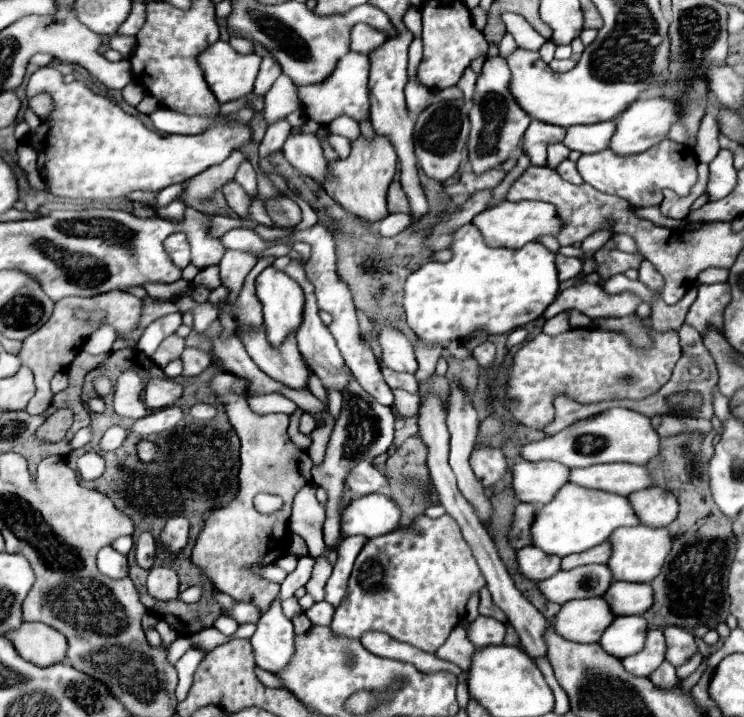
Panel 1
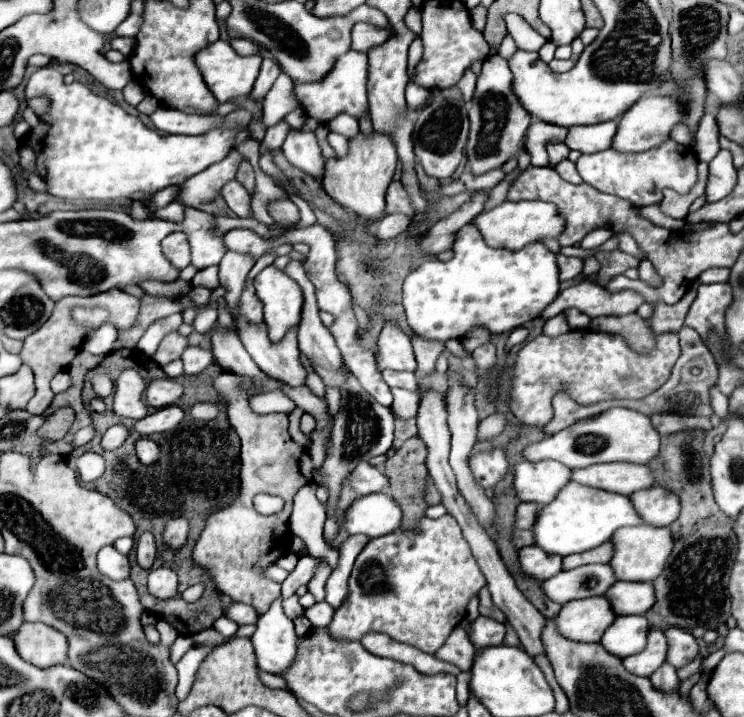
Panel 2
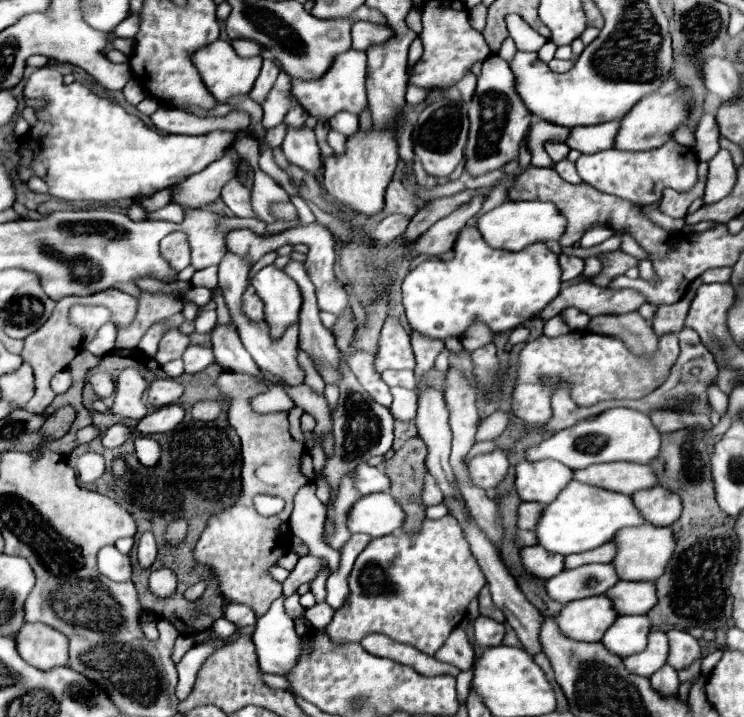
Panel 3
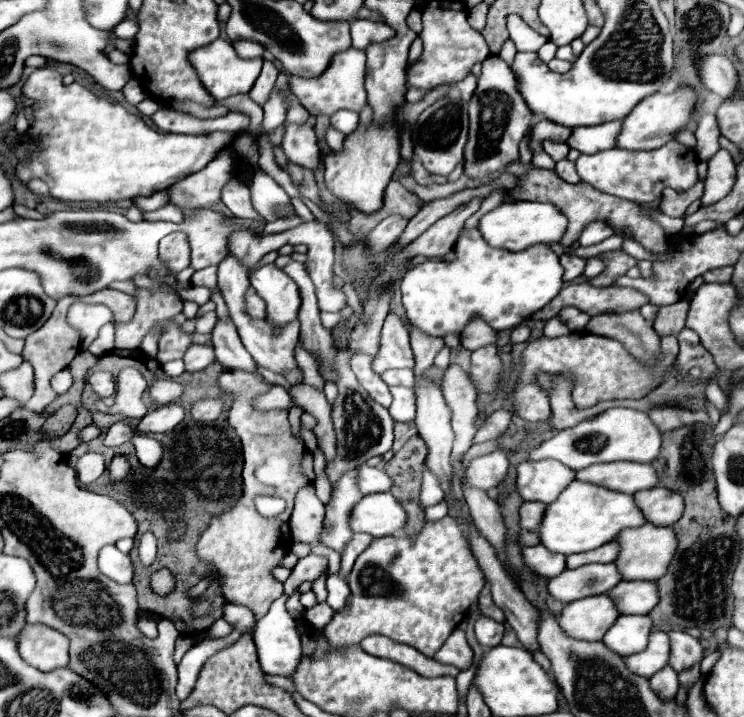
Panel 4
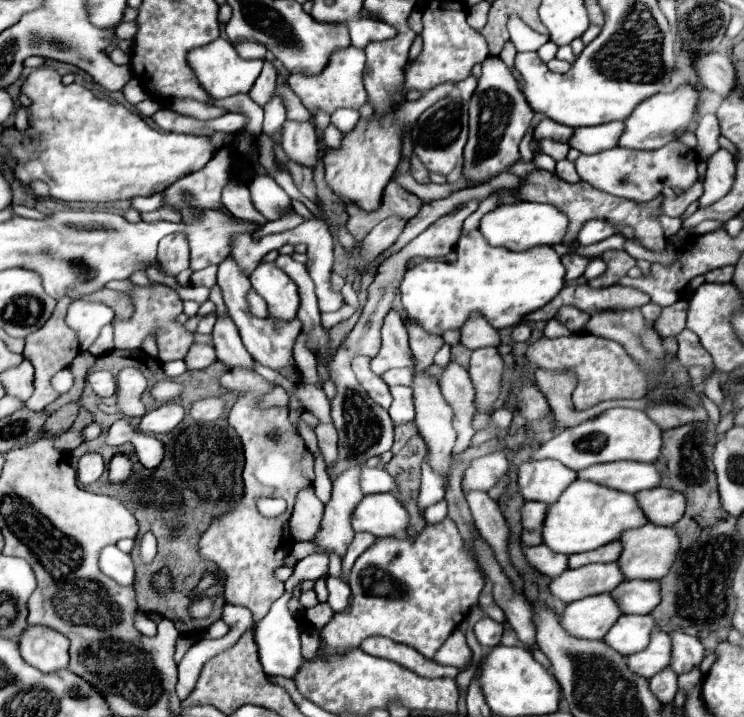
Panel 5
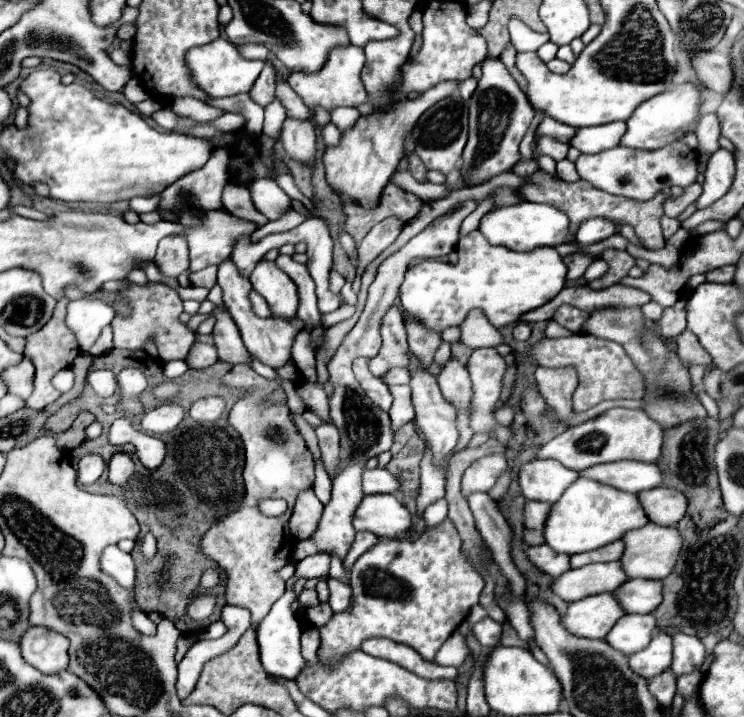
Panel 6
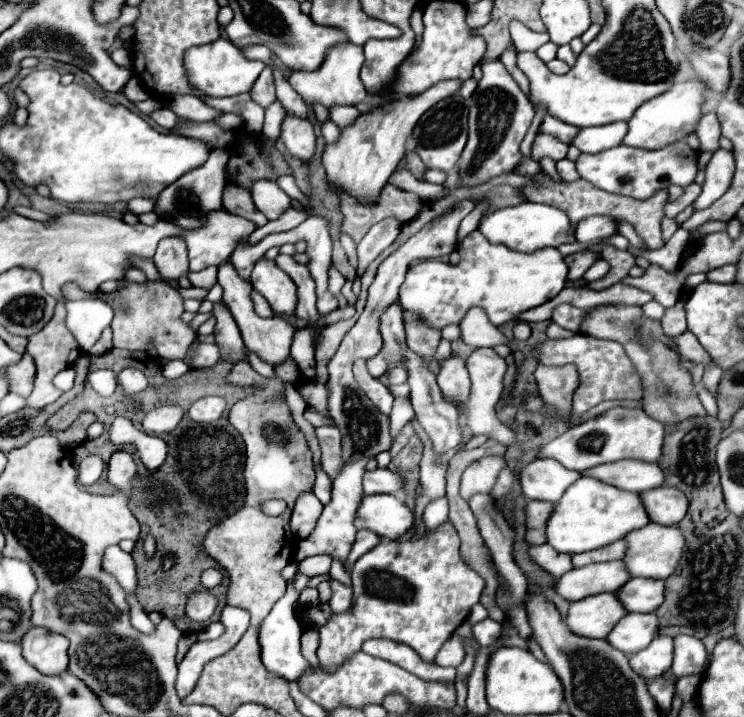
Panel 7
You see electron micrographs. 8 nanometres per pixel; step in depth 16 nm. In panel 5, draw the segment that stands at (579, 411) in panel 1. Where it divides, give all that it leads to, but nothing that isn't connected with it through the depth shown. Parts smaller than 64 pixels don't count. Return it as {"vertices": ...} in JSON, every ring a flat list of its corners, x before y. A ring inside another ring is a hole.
{"vertices":[[540,368,536,372,536,384,544,392,552,410,552,420,558,426,576,426,580,422,600,416,602,412,614,406,620,406,620,400,610,400,610,402,600,402,594,408,588,408,584,412,576,412,572,408,572,370,548,372]]}

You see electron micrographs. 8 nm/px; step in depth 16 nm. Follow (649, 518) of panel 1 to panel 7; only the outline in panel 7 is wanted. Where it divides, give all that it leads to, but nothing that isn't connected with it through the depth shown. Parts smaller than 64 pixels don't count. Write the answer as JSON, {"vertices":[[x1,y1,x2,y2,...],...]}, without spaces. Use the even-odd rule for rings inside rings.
{"vertices":[[660,486,660,488,648,490,648,492,642,492,642,500,650,520,662,526,678,524,688,512,688,498,678,488]]}

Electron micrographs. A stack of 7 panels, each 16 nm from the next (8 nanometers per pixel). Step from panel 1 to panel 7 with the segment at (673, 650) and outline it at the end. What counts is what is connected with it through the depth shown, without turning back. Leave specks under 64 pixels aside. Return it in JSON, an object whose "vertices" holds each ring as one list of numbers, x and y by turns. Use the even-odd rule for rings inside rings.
{"vertices":[[678,636,678,638,674,638,674,648,676,648,676,652,674,652,672,674,676,678,704,672,708,654,706,654,702,640,698,640,694,636]]}

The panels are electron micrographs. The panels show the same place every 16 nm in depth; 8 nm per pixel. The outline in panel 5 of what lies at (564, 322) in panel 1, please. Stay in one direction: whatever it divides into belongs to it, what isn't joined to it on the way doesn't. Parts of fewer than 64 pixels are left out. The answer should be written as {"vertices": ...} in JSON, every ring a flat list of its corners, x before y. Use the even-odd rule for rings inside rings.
{"vertices":[[548,320,544,334,546,334,548,338,560,338,560,336,570,336,572,332,570,332,568,328,560,326,560,322,558,322,558,320]]}

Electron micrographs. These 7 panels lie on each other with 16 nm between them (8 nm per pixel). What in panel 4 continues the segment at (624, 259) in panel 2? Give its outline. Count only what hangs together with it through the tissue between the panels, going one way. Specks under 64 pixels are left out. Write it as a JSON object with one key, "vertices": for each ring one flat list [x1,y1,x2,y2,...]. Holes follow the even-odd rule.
{"vertices":[[614,250,614,252,606,252,600,256,606,264,606,270,594,278,590,284,592,286,610,286,614,284,620,276,624,276,632,266,636,266,636,260,632,256,628,256,624,250]]}

